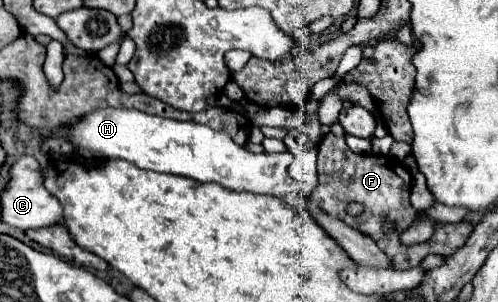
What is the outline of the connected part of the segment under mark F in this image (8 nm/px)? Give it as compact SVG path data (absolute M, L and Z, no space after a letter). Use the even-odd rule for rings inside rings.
M334 133L324 135L320 143L320 161L318 161L318 173L320 183L312 191L312 201L320 205L326 213L346 221L350 227L362 231L364 235L370 235L376 245L386 253L386 257L392 263L392 269L412 269L418 267L418 263L428 253L438 255L452 255L458 247L462 247L472 233L470 223L458 223L458 225L442 225L434 237L416 247L406 247L398 241L398 235L416 219L418 211L410 205L410 185L412 175L410 171L396 159L384 157L384 155L372 155L372 153L354 153L348 149L344 137L336 137ZM358 201L364 205L364 213L358 217L350 217L346 213L346 205Z

